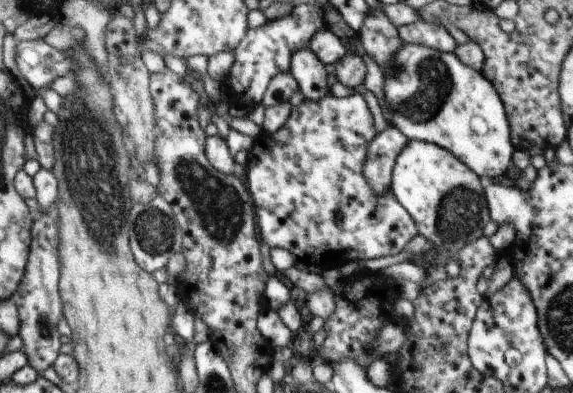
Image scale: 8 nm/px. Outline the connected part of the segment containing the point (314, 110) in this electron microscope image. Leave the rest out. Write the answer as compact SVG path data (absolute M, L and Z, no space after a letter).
M329 94L317 102L305 99L292 108L289 119L278 132L263 130L254 139L249 160L244 166L260 240L271 249L288 250L298 261L321 272L329 268L339 269L350 261L399 254L419 230L390 189L385 194L373 194L363 176L367 146L377 134L373 116L361 94L347 98Z

